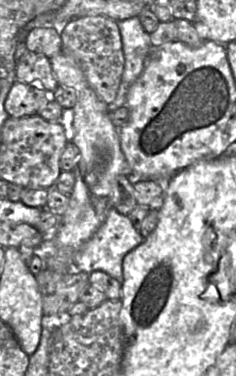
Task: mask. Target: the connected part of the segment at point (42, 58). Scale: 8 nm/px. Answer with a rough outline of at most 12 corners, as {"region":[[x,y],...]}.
{"region":[[27,51],[16,79],[50,95],[58,87],[50,59]]}

